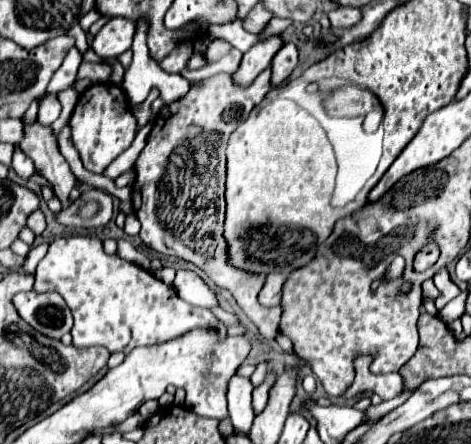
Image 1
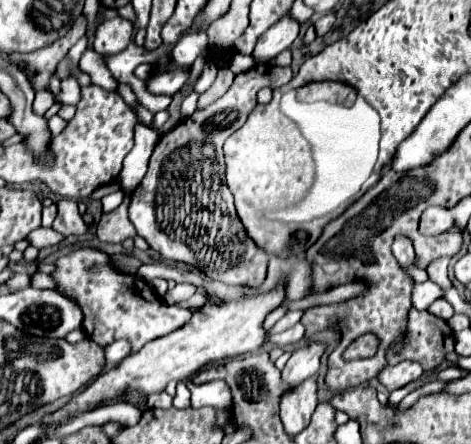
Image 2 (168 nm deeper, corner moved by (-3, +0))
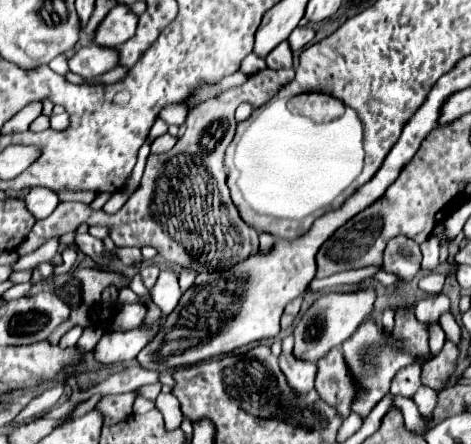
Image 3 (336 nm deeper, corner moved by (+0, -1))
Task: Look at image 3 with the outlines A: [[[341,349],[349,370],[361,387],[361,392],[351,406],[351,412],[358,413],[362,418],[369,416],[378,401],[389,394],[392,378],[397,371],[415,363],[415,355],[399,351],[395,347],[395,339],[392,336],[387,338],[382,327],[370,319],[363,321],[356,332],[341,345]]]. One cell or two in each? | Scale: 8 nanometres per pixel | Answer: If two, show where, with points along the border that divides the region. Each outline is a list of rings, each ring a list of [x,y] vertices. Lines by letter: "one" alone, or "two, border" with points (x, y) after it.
A: one

